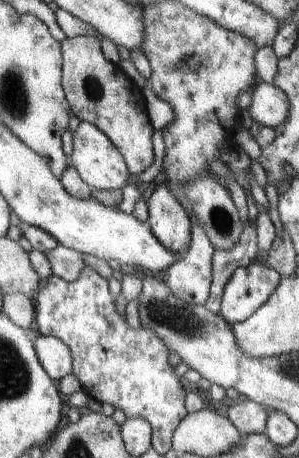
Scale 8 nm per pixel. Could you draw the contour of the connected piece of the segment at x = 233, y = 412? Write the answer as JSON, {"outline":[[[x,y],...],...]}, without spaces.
{"outline":[[[251,400],[239,401],[228,408],[227,418],[242,435],[261,434],[267,426],[267,416],[270,410]]]}

